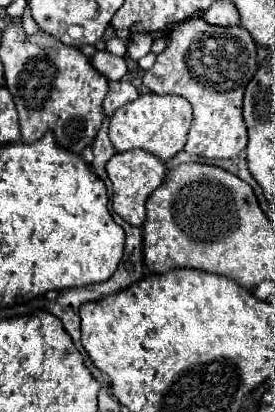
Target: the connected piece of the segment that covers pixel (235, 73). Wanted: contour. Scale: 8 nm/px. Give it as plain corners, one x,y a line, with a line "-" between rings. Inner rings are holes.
195,16
185,22
179,22
169,32
167,48
157,56
151,70
143,74
143,84
155,94
177,94
189,100
193,106
193,124
187,136
185,152
203,156
203,158
237,158
247,146
247,128
241,116
241,102
247,82
257,70
257,46
251,40
251,34
243,26
223,28
207,24
203,18

